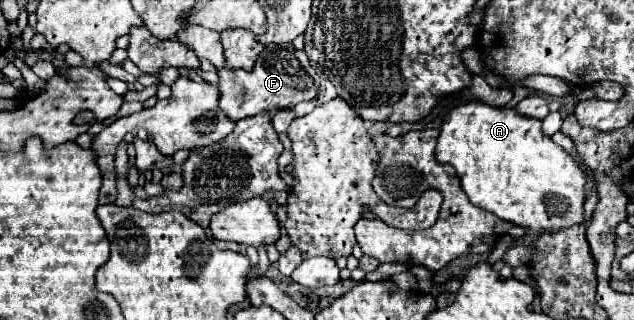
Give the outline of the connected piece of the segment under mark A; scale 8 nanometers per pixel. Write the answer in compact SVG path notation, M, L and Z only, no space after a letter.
M469 101L465 105L453 107L441 125L441 135L437 139L437 161L455 167L461 187L473 205L497 215L503 221L529 227L533 231L559 231L569 225L583 221L583 201L585 201L585 173L573 161L569 153L557 147L551 137L541 129L543 121L535 117L525 117L517 109L493 107L481 101Z

